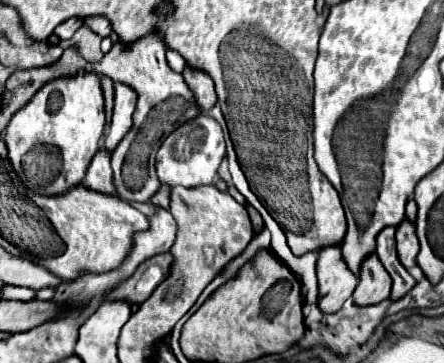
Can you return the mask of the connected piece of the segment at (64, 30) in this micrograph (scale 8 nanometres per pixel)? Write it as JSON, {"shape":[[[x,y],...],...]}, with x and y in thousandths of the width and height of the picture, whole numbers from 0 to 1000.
{"shape":[[[160,50],[160,55],[146,55],[142,66],[128,72],[122,83],[122,94],[126,94],[137,110],[158,107],[164,94],[182,77],[189,58],[182,50]]]}

